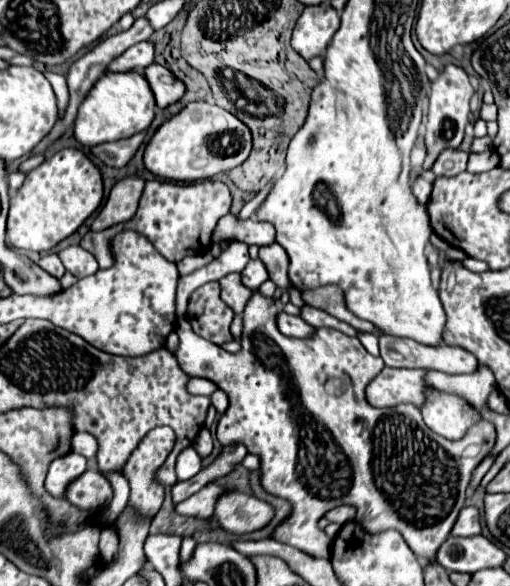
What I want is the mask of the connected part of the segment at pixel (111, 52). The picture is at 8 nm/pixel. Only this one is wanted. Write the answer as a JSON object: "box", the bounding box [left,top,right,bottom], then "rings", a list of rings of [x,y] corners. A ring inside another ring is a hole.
{"box":[34,16,154,152],"rings":[[[142,16],[142,18],[138,18],[138,20],[134,22],[134,26],[132,26],[130,30],[120,32],[120,34],[114,34],[114,36],[110,36],[110,38],[98,42],[90,52],[86,52],[82,58],[78,58],[78,60],[70,66],[70,72],[68,72],[68,76],[66,76],[66,80],[68,80],[68,88],[70,88],[70,104],[68,104],[68,108],[66,108],[66,116],[64,116],[62,120],[56,122],[56,126],[54,126],[52,132],[50,132],[50,136],[48,136],[46,140],[42,140],[42,144],[40,144],[34,152],[44,152],[44,150],[46,150],[46,148],[48,148],[58,136],[62,136],[62,132],[66,130],[66,126],[74,122],[76,112],[78,112],[78,106],[80,106],[80,100],[86,98],[86,94],[90,92],[92,84],[94,84],[94,82],[106,72],[106,64],[108,64],[110,60],[118,58],[118,56],[120,56],[122,52],[126,52],[130,46],[134,46],[134,44],[138,44],[138,42],[142,42],[142,40],[148,40],[152,34],[154,34],[152,24],[146,20],[146,16]]]}

